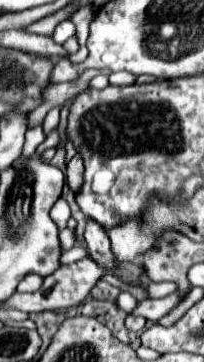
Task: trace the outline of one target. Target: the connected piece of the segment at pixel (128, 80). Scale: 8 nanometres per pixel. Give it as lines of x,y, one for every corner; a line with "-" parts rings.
113,72
111,78
109,78
109,82
117,84
117,86
129,86
129,84
135,84
135,80
137,78
133,74
129,74
129,72

